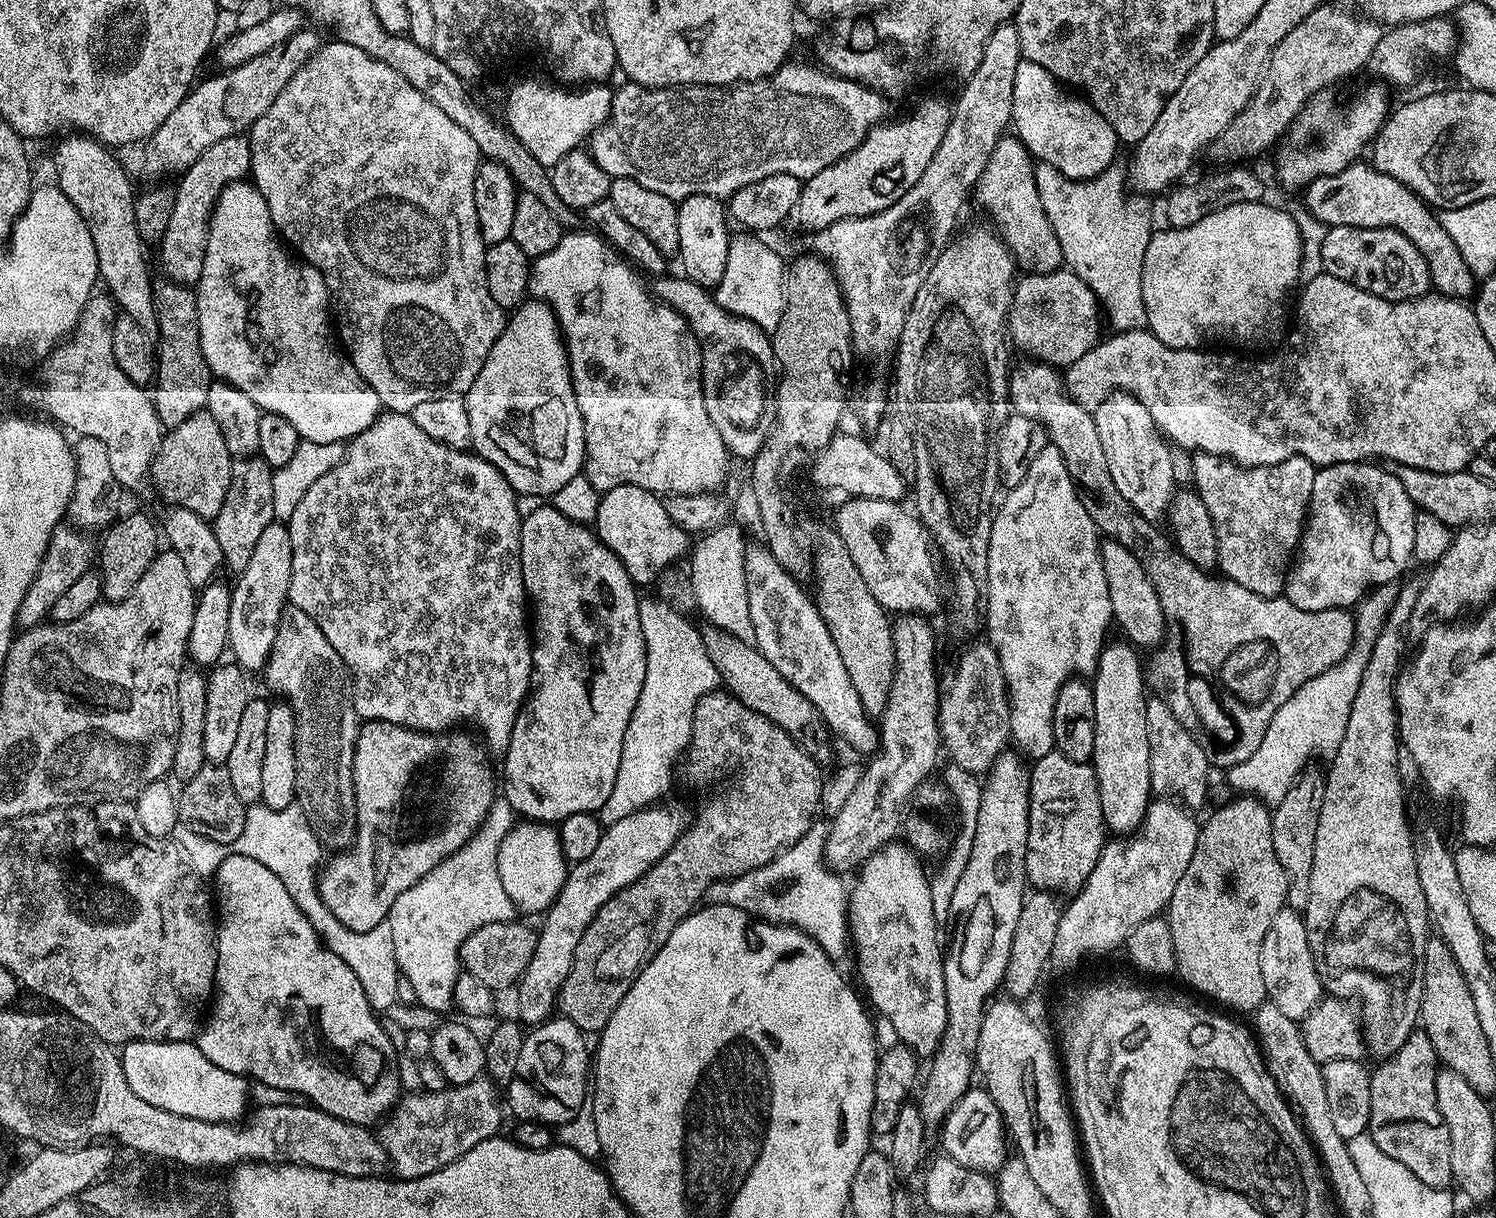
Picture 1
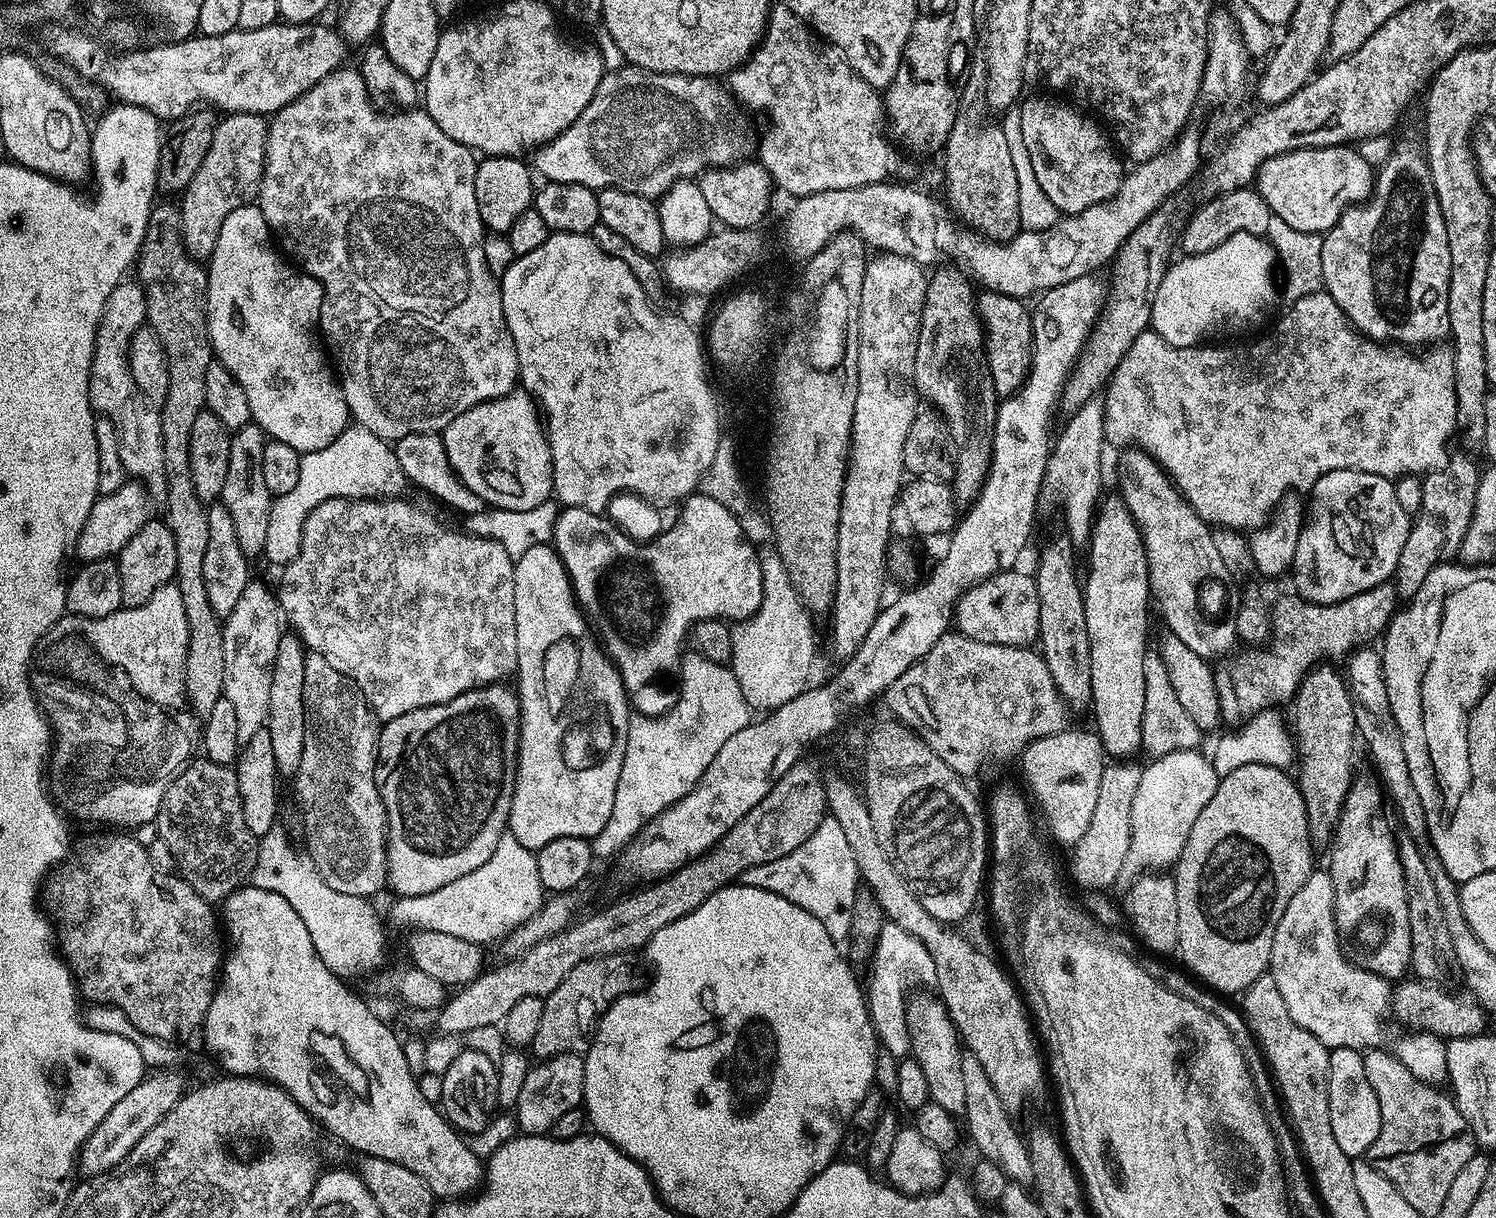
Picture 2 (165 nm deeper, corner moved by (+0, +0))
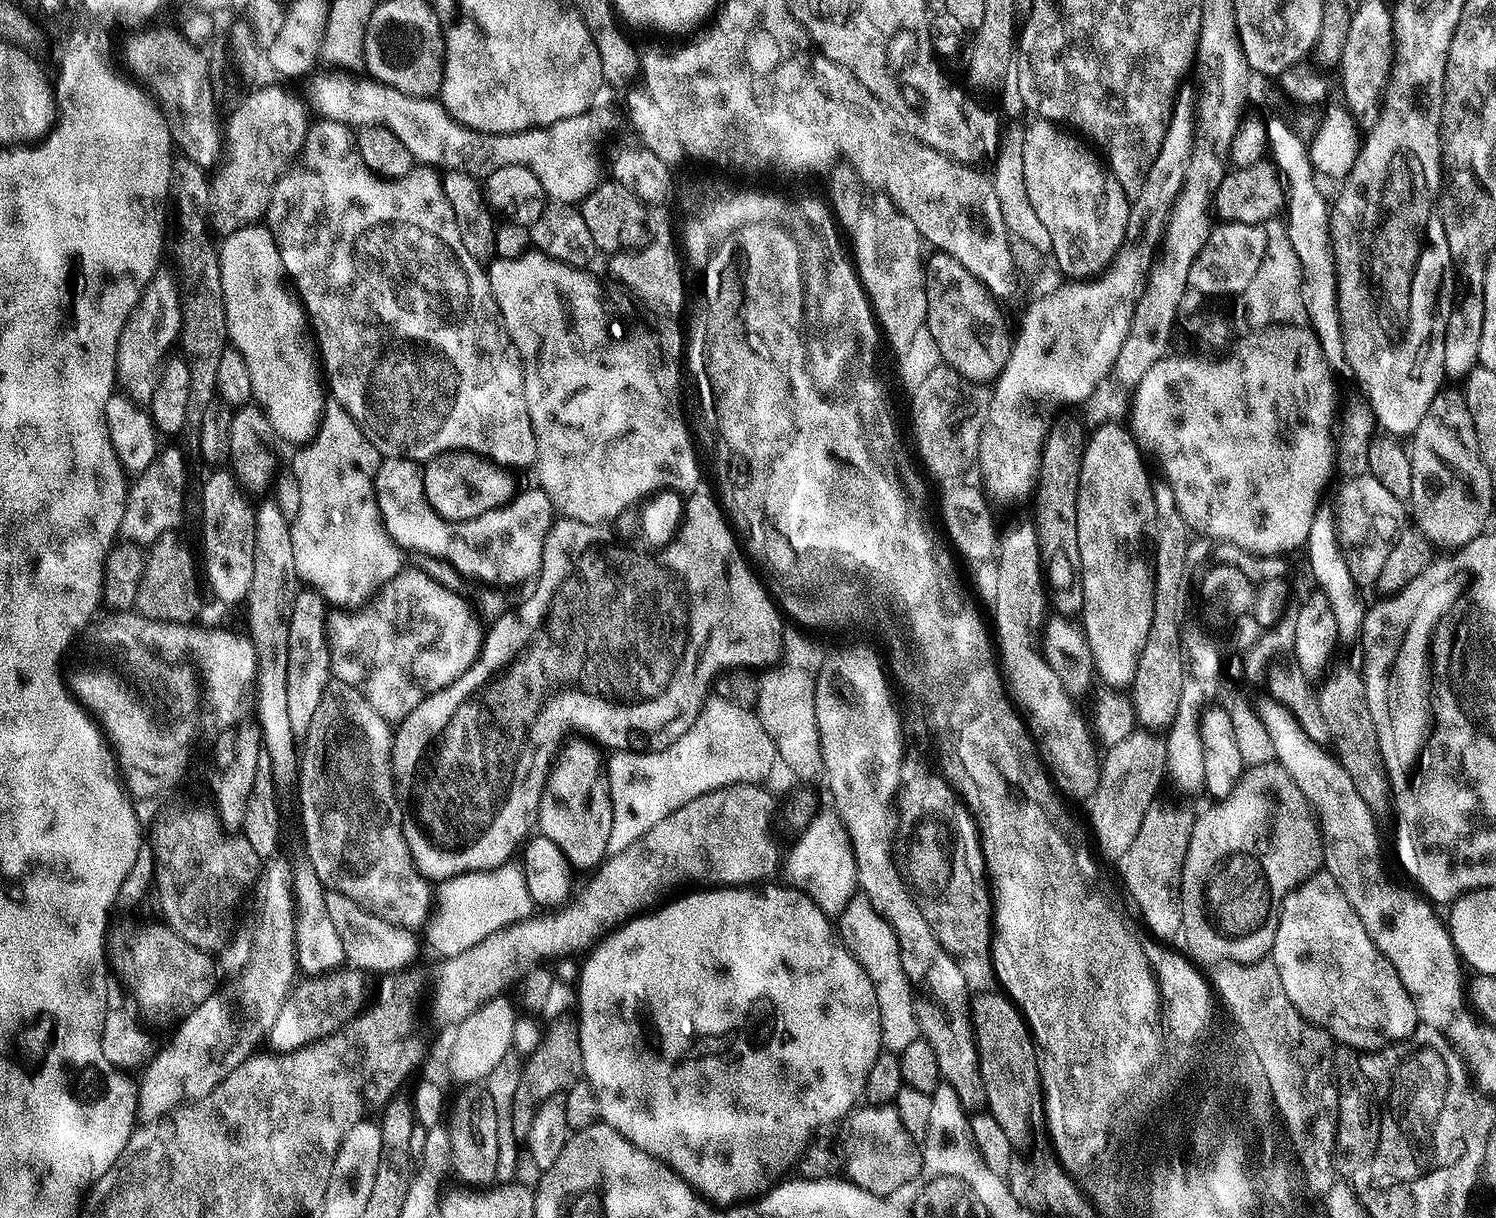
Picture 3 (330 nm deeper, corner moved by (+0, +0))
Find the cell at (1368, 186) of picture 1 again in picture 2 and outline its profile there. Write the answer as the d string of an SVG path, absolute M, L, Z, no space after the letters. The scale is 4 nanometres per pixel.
M1335 144L1334 146L1326 146L1325 148L1299 148L1293 152L1287 152L1286 154L1278 154L1274 158L1270 158L1266 162L1262 162L1262 166L1256 172L1256 178L1254 181L1254 187L1259 196L1264 199L1266 206L1272 212L1274 216L1282 218L1287 225L1292 226L1296 230L1325 233L1331 230L1333 226L1338 222L1338 218L1342 215L1347 208L1352 207L1353 204L1362 204L1372 194L1372 185L1374 183L1374 168L1368 165L1368 160L1360 152L1355 152L1355 147L1345 146L1342 144Z

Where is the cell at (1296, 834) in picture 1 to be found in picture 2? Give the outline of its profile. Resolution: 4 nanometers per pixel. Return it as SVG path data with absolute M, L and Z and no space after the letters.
M1321 662L1311 668L1304 676L1304 680L1298 686L1294 699L1291 701L1292 720L1296 723L1294 728L1294 748L1298 753L1298 768L1300 764L1300 776L1298 783L1300 793L1306 804L1306 818L1308 819L1308 833L1312 835L1313 845L1327 845L1330 835L1336 829L1336 822L1340 819L1340 811L1344 805L1344 799L1354 779L1352 772L1352 747L1358 744L1358 733L1354 722L1354 706L1348 693L1348 686L1343 675L1335 672L1333 665Z

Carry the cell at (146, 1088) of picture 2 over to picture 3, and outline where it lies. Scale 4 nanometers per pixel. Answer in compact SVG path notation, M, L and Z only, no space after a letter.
M273 858L263 865L260 878L254 885L255 895L260 895L260 917L256 920L256 929L252 932L252 949L248 952L248 961L233 984L221 987L212 993L202 1006L198 1006L190 1015L175 1025L176 1033L168 1045L161 1047L143 1069L144 1077L138 1080L136 1089L136 1117L140 1124L155 1124L167 1116L173 1108L185 1102L191 1102L210 1094L226 1074L230 1074L242 1062L257 1051L256 1048L269 1035L278 1018L283 1002L288 998L297 979L296 963L296 901L292 899L292 869L281 858Z

